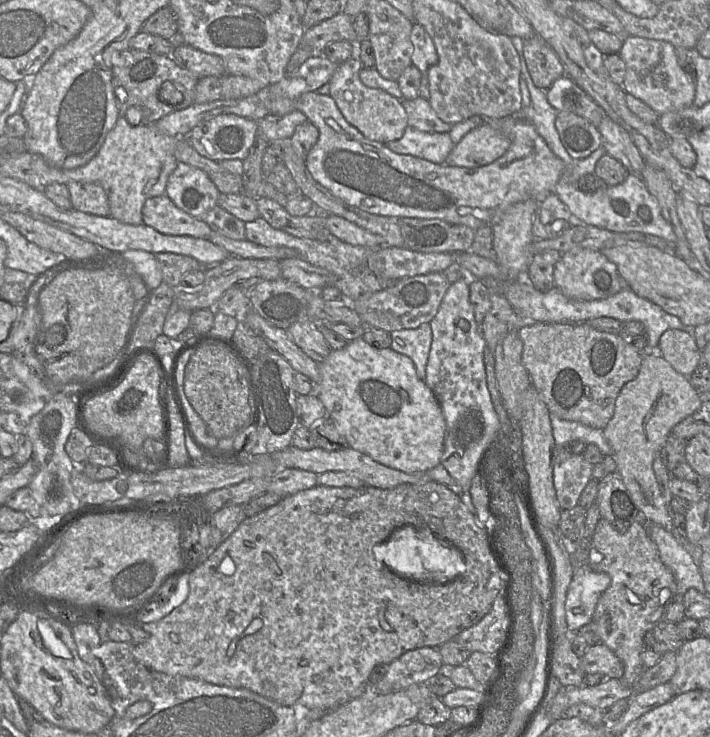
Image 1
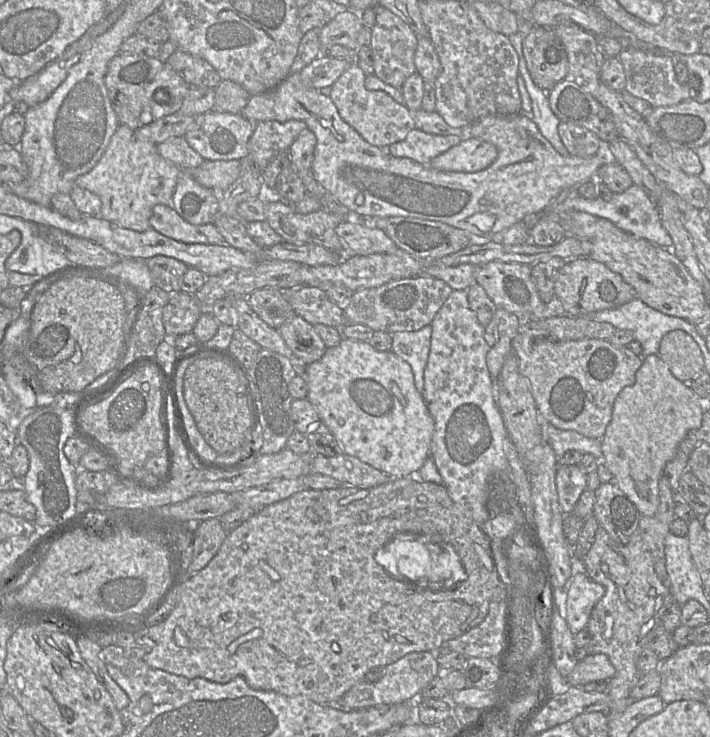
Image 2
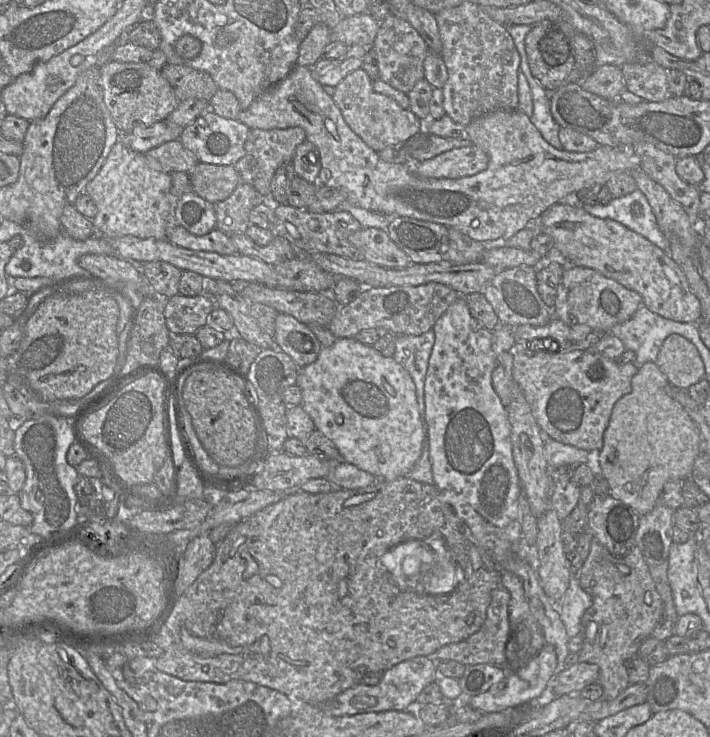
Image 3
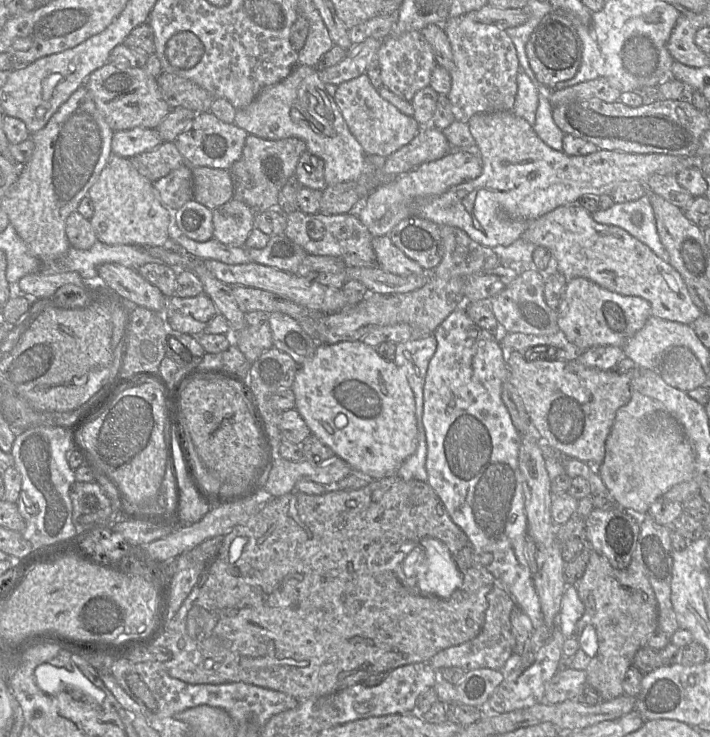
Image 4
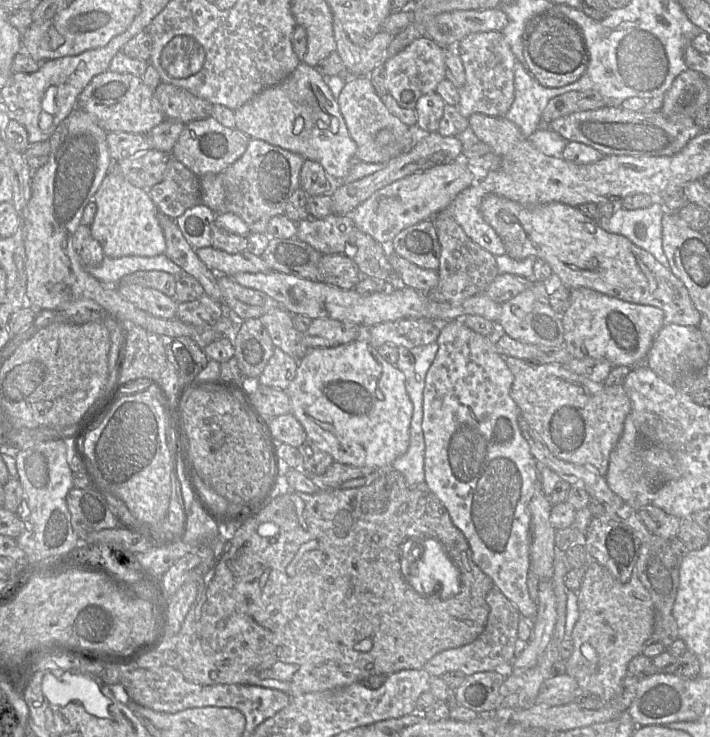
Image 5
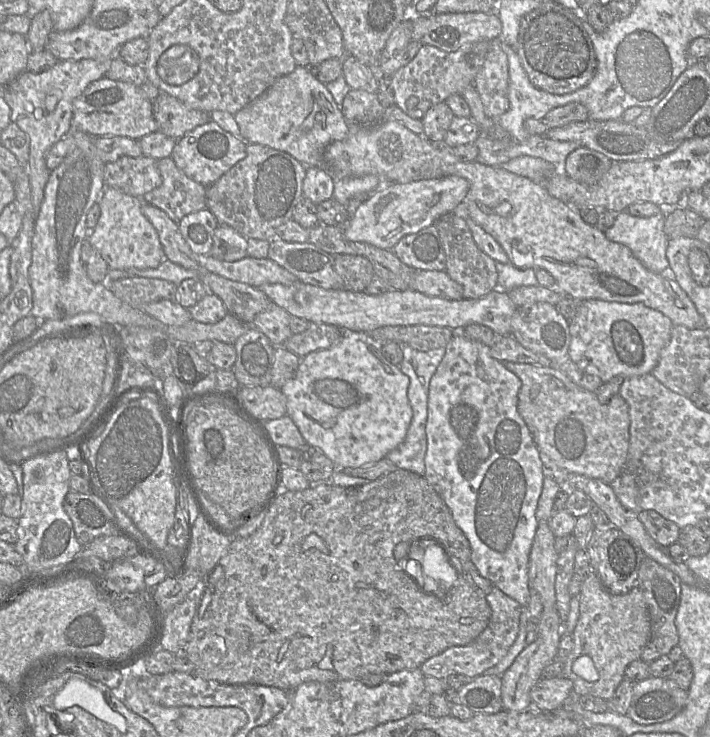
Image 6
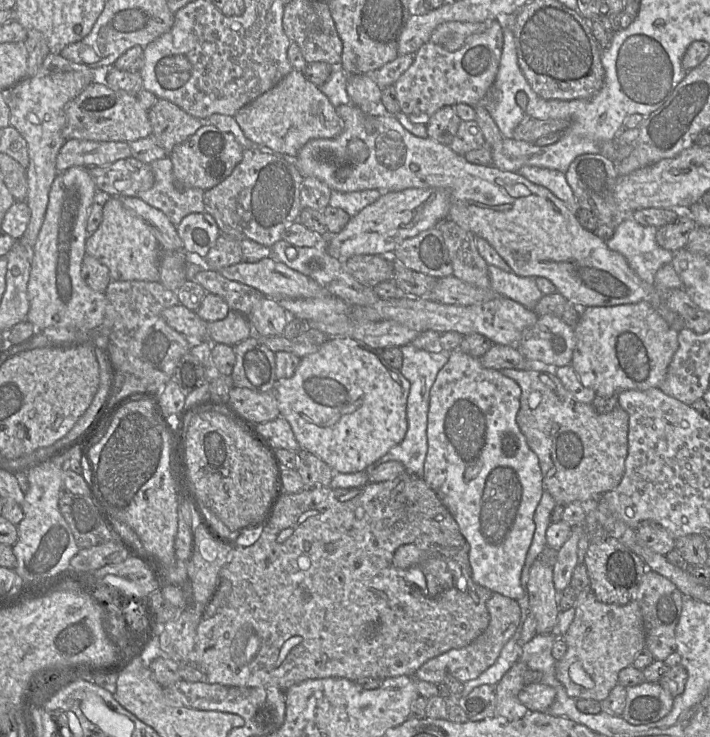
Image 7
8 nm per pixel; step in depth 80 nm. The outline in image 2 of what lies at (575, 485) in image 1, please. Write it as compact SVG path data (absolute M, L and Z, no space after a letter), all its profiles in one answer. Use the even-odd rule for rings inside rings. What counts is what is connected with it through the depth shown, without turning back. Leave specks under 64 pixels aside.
M561 465L556 470L556 489L560 510L571 514L587 487L587 474L579 465Z

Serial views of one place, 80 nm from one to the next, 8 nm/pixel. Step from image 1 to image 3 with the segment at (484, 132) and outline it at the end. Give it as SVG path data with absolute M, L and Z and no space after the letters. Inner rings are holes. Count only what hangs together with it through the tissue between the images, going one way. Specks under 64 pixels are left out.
M472 144L443 152L421 163L413 163L414 173L423 178L457 179L473 176L489 165L488 155Z

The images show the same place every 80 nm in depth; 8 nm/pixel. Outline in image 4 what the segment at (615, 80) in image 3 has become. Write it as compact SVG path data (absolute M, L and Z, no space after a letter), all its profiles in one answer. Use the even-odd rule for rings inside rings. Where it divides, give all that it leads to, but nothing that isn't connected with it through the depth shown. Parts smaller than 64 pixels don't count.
M604 77L578 83L574 86L550 92L549 101L553 107L573 98L598 98L604 102L618 101L621 92L612 87Z

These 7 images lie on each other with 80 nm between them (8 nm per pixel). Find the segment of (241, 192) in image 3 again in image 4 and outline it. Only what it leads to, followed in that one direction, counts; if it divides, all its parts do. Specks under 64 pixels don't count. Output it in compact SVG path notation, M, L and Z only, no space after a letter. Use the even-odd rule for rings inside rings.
M232 198L213 210L213 237L223 244L244 247L254 227L253 210L240 200Z

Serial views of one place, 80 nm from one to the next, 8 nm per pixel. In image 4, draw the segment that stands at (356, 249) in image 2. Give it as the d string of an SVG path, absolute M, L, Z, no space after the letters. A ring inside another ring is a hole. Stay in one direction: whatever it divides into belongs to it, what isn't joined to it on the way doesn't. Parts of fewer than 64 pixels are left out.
M389 235L373 237L372 245L379 267L386 272L407 276L422 274L426 271L417 262L410 259L404 252L397 248L392 243Z

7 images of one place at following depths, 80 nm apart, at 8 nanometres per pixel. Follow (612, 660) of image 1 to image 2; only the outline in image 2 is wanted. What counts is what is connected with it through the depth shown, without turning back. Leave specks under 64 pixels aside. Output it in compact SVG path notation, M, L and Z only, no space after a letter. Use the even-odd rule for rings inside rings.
M605 654L587 655L577 663L564 682L566 686L582 687L591 682L609 681L615 672L614 666Z

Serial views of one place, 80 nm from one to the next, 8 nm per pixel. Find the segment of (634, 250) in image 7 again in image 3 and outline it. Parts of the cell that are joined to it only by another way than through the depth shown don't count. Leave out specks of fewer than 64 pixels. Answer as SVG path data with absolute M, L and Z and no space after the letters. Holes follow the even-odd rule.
M639 188L624 197L613 198L608 204L582 205L582 208L595 217L619 222L670 255L669 241L660 230L652 207Z

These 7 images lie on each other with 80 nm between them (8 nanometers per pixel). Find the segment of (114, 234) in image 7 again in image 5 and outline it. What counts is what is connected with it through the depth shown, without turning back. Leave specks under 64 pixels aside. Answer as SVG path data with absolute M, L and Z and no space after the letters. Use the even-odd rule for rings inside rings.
M111 168L94 194L93 202L97 211L90 225L91 234L101 245L104 256L153 257L165 253L166 242L158 222L159 211L148 190L134 186Z

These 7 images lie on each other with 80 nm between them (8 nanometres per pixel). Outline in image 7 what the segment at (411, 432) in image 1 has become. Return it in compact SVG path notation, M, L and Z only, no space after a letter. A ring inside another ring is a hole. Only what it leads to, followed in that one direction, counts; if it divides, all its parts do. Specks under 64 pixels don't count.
M342 336L329 338L318 351L301 358L299 365L290 378L277 380L273 390L278 401L280 416L289 422L300 449L320 458L334 472L355 473L369 469L373 463L403 440L408 429L406 408L410 382L400 373L399 369L393 368L385 361L381 355L381 350L372 349L352 338Z

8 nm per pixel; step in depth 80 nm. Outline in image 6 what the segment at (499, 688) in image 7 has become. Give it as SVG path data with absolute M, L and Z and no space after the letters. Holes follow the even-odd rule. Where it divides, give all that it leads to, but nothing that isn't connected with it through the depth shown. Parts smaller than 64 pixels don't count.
M556 605L553 608L543 608L537 627L536 639L526 645L512 665L501 676L501 701L503 710L522 712L532 708L530 690L541 679L543 669L556 659L558 645L562 635L561 620Z

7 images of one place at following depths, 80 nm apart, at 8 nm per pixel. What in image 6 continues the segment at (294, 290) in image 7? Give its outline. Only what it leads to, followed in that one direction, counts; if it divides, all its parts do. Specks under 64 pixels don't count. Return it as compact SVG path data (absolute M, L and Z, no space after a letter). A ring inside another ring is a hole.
M206 255L197 256L197 261L211 273L255 288L262 284L291 285L299 281L293 274L268 258L256 259L246 256L238 261L225 262Z

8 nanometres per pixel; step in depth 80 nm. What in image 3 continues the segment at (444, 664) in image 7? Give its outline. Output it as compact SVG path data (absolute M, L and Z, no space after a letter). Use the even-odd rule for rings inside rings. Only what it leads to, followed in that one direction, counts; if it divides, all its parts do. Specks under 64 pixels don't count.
M503 586L495 588L491 592L491 602L487 609L487 617L482 627L467 639L447 644L436 651L436 661L454 660L464 665L492 664L504 667L511 665L511 657L507 655L507 643L511 636L511 625L509 621L509 603L511 595Z

